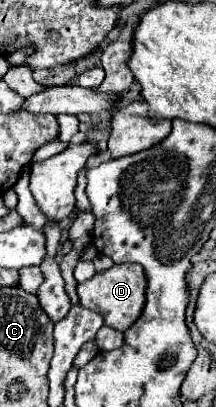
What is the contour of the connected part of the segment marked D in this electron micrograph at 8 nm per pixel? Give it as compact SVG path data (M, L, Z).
M121 263L113 265L107 271L95 273L89 281L77 285L79 303L91 311L103 315L105 325L117 331L127 331L141 315L145 307L145 273L143 267L137 263Z

